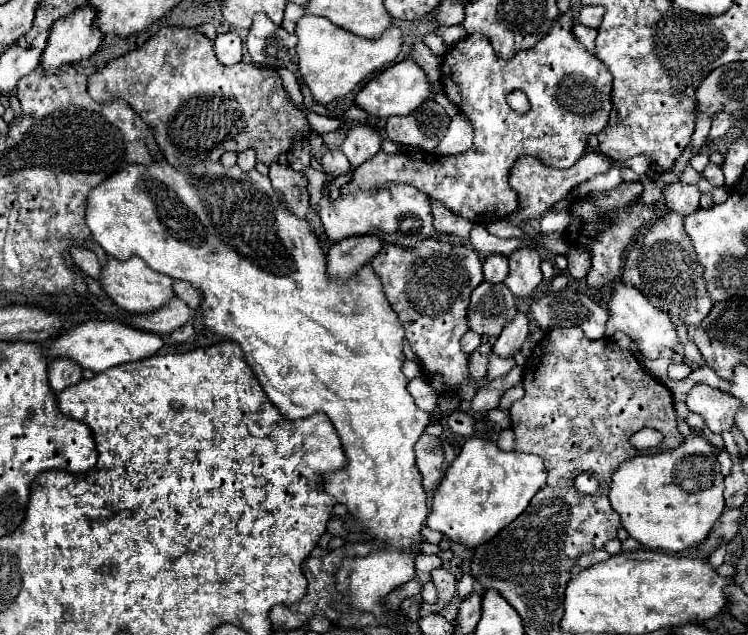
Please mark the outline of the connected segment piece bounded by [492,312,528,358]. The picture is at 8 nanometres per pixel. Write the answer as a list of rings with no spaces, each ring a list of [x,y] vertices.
[[[518,312],[514,322],[506,324],[506,330],[502,330],[498,340],[494,342],[492,352],[498,354],[500,358],[514,358],[526,338],[528,338],[528,318],[522,312]]]

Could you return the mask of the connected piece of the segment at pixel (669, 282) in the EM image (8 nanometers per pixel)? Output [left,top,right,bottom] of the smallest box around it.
[620,212,712,326]

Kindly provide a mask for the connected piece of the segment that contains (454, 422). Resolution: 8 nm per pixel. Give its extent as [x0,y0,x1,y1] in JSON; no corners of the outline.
[448,412,474,438]

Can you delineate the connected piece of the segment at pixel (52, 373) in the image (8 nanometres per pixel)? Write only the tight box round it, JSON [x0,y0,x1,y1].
[48,358,82,394]

